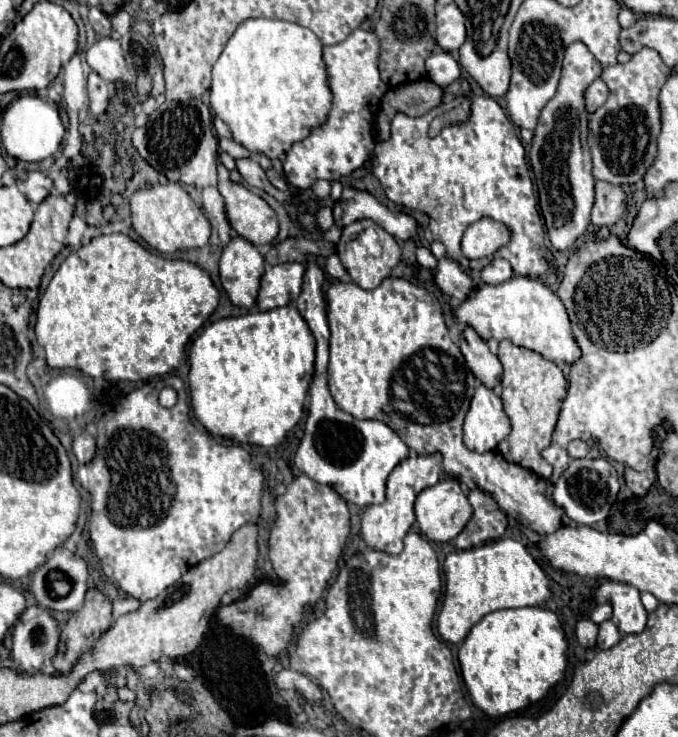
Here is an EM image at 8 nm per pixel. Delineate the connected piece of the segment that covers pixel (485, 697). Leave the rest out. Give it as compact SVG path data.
M519 607L485 615L465 637L457 658L472 703L489 717L503 717L549 693L565 673L565 651L565 633L551 609Z

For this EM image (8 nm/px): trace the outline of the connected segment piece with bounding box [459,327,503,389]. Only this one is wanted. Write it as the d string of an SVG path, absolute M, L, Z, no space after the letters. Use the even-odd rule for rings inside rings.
M467 327L461 333L461 353L469 365L469 369L473 371L473 375L487 387L487 389L495 389L501 375L503 375L503 367L499 363L499 359L489 351L487 343L471 329Z

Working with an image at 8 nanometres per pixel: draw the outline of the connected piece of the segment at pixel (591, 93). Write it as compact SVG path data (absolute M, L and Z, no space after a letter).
M595 79L587 91L585 91L585 101L587 101L587 111L593 113L597 107L601 107L605 101L607 101L607 95L609 95L609 89L607 85L603 83L603 79Z

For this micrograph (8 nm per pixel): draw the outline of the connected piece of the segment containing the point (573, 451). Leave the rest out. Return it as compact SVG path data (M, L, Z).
M571 441L569 443L569 457L581 459L581 457L587 457L587 453L589 453L589 447L585 441Z

